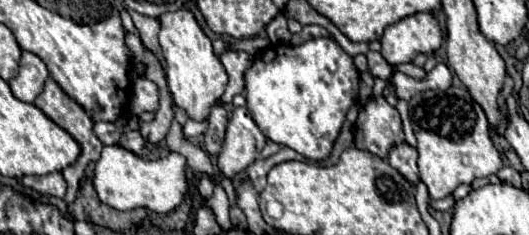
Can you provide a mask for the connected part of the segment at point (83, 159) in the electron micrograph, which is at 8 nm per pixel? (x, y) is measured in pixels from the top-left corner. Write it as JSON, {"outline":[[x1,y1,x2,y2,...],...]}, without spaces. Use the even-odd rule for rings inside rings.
{"outline":[[51,77,45,81,45,89,43,89,43,93,35,99,35,107,39,107,51,121,55,121,61,129,65,129,65,131,67,131,67,133,81,145,81,153,79,153,77,161,61,171,63,177,65,177,65,181,67,181,67,197,65,197,65,201,71,203,71,201,75,199,75,195,77,195,79,179,83,177,83,171,85,171,87,163,99,159,101,149,103,149,103,143,101,143,101,141,95,137,95,133,93,133,93,119,89,117,89,113,87,113,81,105,77,105,73,99,69,99,69,97,65,95,65,91,63,91]]}

